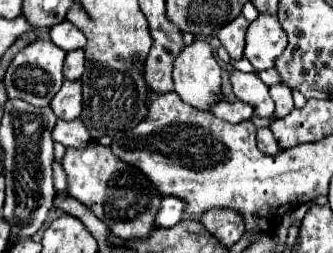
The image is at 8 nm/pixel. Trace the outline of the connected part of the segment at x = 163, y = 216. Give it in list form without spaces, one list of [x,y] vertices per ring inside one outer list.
[[[164,197],[156,213],[156,227],[176,225],[180,221],[182,211],[184,211],[184,201],[180,201],[178,197]]]

